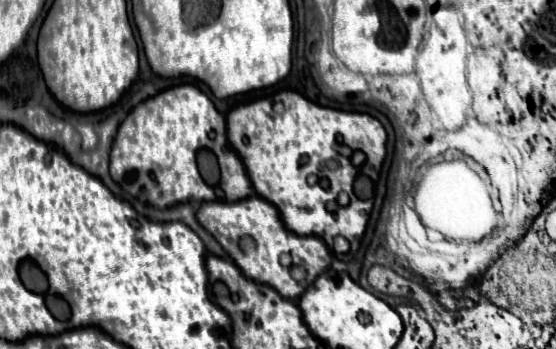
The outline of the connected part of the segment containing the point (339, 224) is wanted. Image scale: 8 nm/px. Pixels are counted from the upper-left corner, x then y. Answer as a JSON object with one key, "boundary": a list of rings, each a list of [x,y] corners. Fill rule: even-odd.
{"boundary":[[[280,91],[274,97],[236,107],[228,115],[228,141],[242,157],[256,193],[278,207],[284,225],[292,233],[316,235],[324,239],[328,247],[334,247],[334,239],[340,235],[350,243],[352,251],[358,249],[372,203],[360,201],[354,195],[352,183],[362,169],[380,167],[384,161],[386,131],[378,119],[372,119],[366,113],[320,107],[300,93]],[[278,101],[284,105],[282,113],[274,111],[274,103]],[[344,147],[364,151],[364,167],[352,171],[350,159],[340,153]],[[328,203],[336,203],[338,209],[330,211],[326,207]]]}

